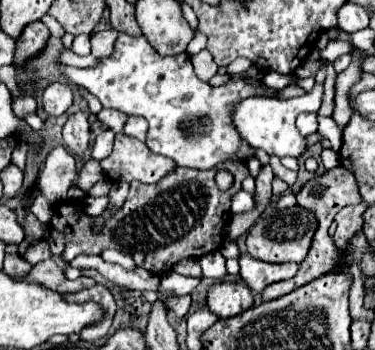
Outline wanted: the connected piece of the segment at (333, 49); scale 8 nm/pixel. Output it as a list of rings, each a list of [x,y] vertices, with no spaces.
[[[330,41],[324,49],[319,50],[319,54],[326,61],[336,61],[338,57],[350,53],[351,48],[350,41]]]

